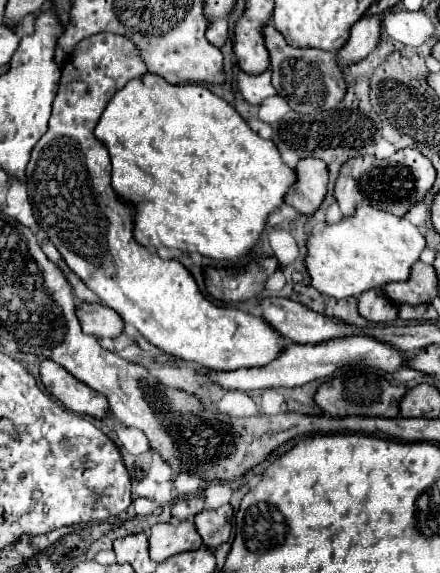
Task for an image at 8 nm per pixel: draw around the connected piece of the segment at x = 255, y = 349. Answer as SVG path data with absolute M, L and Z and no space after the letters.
M97 33L97 35L91 35L87 39L83 39L75 49L73 53L67 57L67 61L63 63L63 69L61 69L61 83L59 83L59 91L55 95L55 101L53 101L53 113L51 113L51 119L49 119L49 129L47 133L37 141L37 145L33 147L31 151L31 161L27 165L27 173L25 173L25 183L29 187L29 199L31 199L31 205L33 205L33 215L37 219L37 223L41 225L41 229L47 233L49 241L59 249L61 257L65 259L65 263L69 265L69 269L103 301L103 305L115 309L125 323L133 325L151 345L155 345L157 349L181 359L181 361L191 361L191 363L197 363L199 367L205 367L205 369L211 369L211 371L237 371L237 369L249 369L249 367L263 367L267 365L269 361L273 361L283 349L285 349L285 343L283 343L283 337L267 323L263 321L261 317L257 315L249 315L249 313L243 313L235 307L217 307L213 305L209 299L203 297L203 293L199 291L193 275L179 263L179 261L165 261L161 259L157 253L153 253L151 249L145 249L143 245L137 245L137 241L133 239L133 207L127 205L123 199L117 197L117 193L113 191L111 187L111 165L109 165L109 153L107 153L107 147L93 135L93 125L97 123L97 119L101 117L103 109L107 107L107 101L113 97L113 93L117 93L127 81L131 79L137 79L141 75L147 73L147 67L141 59L141 51L137 49L137 45L133 41L129 41L127 37L123 35L117 35L117 33Z

